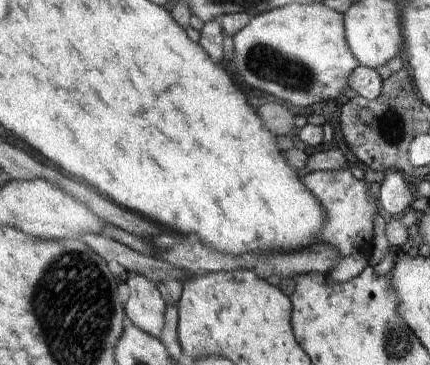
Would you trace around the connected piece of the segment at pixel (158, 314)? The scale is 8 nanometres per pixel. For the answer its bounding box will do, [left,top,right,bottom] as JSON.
[123,271,166,339]

